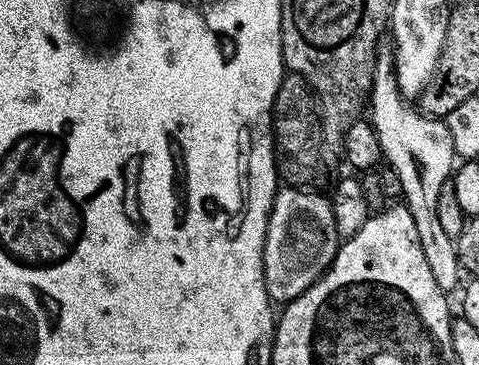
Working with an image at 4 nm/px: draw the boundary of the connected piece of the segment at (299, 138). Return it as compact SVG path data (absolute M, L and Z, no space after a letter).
M286 74L281 80L273 102L273 149L277 157L277 173L282 184L309 189L321 175L321 151L317 148L318 140L309 139L309 130L315 127L315 107L311 102L309 84L301 75Z

